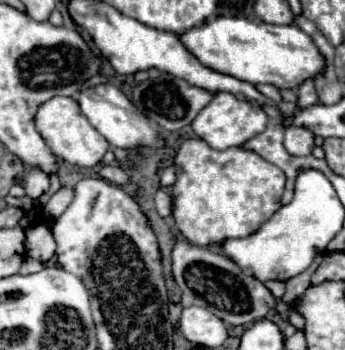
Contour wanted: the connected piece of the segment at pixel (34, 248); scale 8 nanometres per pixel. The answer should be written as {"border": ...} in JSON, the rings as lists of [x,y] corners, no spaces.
{"border":[[[37,223],[27,229],[27,255],[33,259],[39,259],[41,263],[47,263],[55,255],[55,239],[51,235],[51,229],[43,223]]]}

